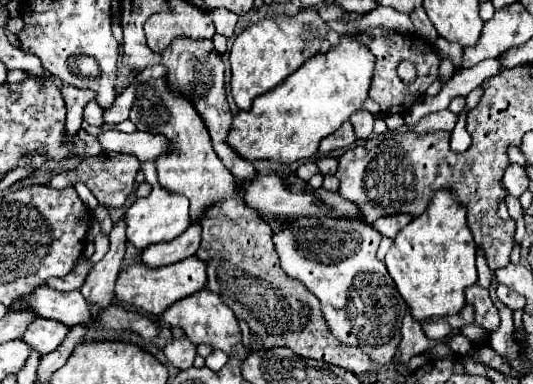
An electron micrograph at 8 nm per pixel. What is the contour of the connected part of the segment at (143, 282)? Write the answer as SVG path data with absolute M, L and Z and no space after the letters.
M190 256L182 262L170 264L170 266L160 266L160 268L148 268L142 264L128 266L120 270L116 286L114 286L114 296L118 302L132 304L136 308L142 308L148 314L162 314L166 306L174 304L176 300L194 294L206 286L206 264L198 262L196 256Z

